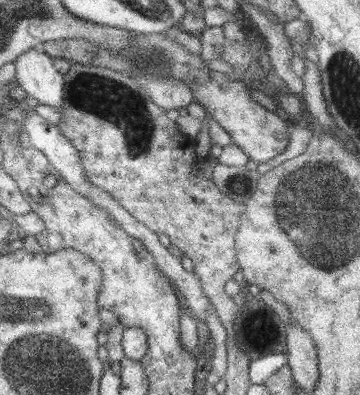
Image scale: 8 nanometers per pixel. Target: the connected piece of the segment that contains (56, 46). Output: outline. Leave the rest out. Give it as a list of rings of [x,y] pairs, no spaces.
[[[164,32],[135,34],[126,50],[116,52],[105,46],[84,39],[58,39],[42,43],[43,51],[54,58],[64,58],[70,63],[88,64],[121,71],[130,77],[138,74],[147,78],[165,78],[180,80],[192,93],[193,101],[198,103],[220,128],[223,128],[238,148],[249,160],[258,164],[266,162],[284,152],[288,144],[291,120],[280,111],[268,111],[248,94],[242,80],[228,73],[213,71],[208,62],[200,55],[192,54],[186,47],[166,37]]]

